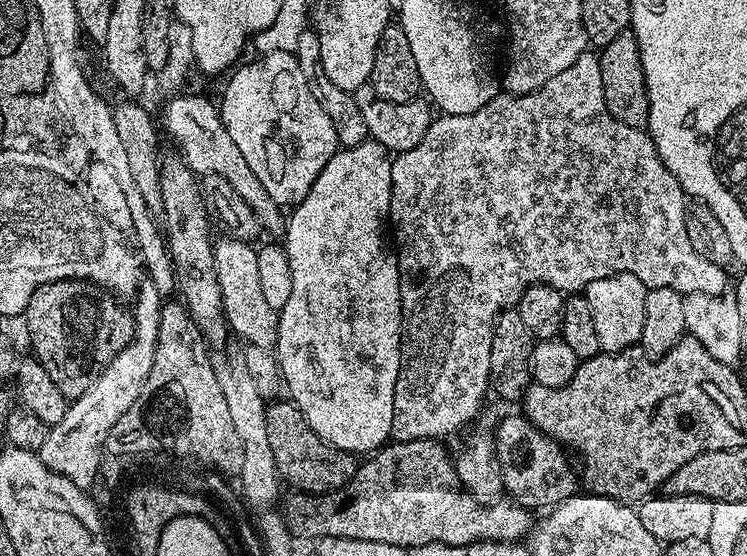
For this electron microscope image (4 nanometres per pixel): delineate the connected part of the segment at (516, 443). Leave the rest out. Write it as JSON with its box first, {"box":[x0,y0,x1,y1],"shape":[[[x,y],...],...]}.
{"box":[494,414,578,510],"shape":[[[517,414],[506,417],[497,426],[496,432],[494,431],[494,443],[496,457],[500,463],[500,473],[504,479],[505,493],[515,503],[529,510],[537,510],[536,508],[548,510],[561,500],[569,500],[577,495],[578,476],[573,465],[572,468],[568,465],[568,456],[564,453],[567,451],[552,437],[538,431],[527,416]]]}

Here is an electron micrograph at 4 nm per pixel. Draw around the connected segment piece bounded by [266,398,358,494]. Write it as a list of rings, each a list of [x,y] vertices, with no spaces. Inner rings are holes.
[[[277,398],[266,407],[266,435],[270,438],[270,447],[274,449],[274,462],[280,479],[293,489],[319,494],[340,488],[348,481],[350,473],[357,467],[355,455],[346,450],[330,446],[304,420],[303,414],[296,409],[288,398]]]

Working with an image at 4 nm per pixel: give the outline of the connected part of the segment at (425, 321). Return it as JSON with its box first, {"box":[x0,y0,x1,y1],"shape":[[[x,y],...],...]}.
{"box":[388,50,730,439],"shape":[[[585,50],[572,66],[566,66],[562,74],[554,74],[554,78],[550,78],[550,82],[546,82],[538,90],[521,96],[498,94],[493,100],[486,102],[482,110],[474,110],[474,114],[437,115],[426,130],[422,142],[399,153],[392,161],[392,193],[388,220],[391,231],[392,228],[396,231],[394,251],[400,262],[400,305],[404,322],[400,337],[400,369],[394,394],[391,439],[445,438],[444,436],[458,431],[463,424],[468,424],[475,418],[476,410],[488,392],[488,380],[490,384],[493,379],[490,370],[490,342],[496,320],[501,312],[515,309],[522,294],[530,286],[545,284],[554,286],[565,294],[580,294],[590,286],[590,282],[598,282],[598,278],[629,272],[649,289],[669,288],[685,294],[701,292],[711,296],[724,296],[730,280],[727,280],[725,269],[721,265],[706,262],[706,258],[702,258],[702,254],[698,254],[698,250],[690,246],[684,221],[685,207],[686,193],[678,178],[674,178],[674,174],[666,170],[647,131],[618,122],[612,117],[610,110],[606,110],[606,102],[602,98],[602,66],[595,51]]]}

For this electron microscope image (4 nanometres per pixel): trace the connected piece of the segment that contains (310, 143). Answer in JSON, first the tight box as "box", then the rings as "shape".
{"box":[218,52,338,206],"shape":[[[270,52],[256,59],[260,60],[253,64],[241,63],[227,77],[229,80],[224,88],[224,97],[218,100],[220,117],[230,138],[234,138],[234,146],[238,146],[242,158],[246,158],[250,170],[254,170],[254,174],[258,174],[258,182],[266,186],[266,194],[270,194],[278,205],[295,206],[304,201],[306,194],[310,194],[310,186],[314,186],[326,162],[330,162],[332,155],[338,151],[334,122],[330,122],[326,110],[318,106],[318,98],[314,98],[306,74],[302,74],[302,66],[298,66],[293,53]]]}

